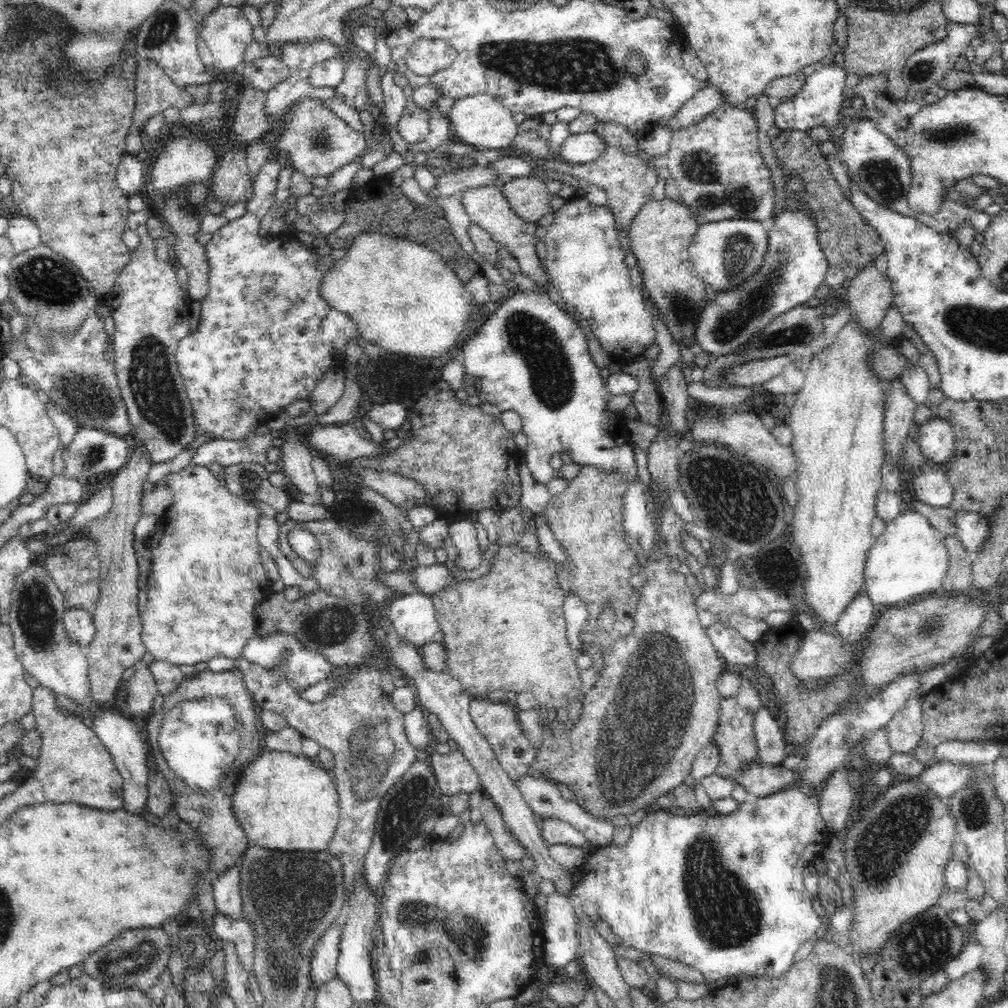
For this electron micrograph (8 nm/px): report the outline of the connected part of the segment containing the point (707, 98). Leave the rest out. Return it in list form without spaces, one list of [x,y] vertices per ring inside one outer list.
[[[706,84],[682,106],[681,110],[669,117],[669,123],[664,127],[668,127],[672,132],[688,128],[722,105],[727,105],[727,102],[720,89]]]

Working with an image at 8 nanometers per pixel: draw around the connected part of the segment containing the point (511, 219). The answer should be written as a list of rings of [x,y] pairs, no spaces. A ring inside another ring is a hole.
[[[482,185],[476,188],[465,188],[461,194],[463,207],[471,222],[476,223],[498,243],[502,243],[518,259],[519,270],[528,278],[537,282],[540,292],[547,292],[546,284],[551,283],[546,269],[542,266],[540,258],[536,253],[535,230],[536,223],[529,223],[522,220],[510,206],[507,198],[503,195],[503,189],[496,188],[495,185]]]

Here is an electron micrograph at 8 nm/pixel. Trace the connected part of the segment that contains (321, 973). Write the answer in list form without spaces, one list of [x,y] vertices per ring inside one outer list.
[[[331,925],[316,944],[310,961],[311,988],[318,989],[324,982],[334,978],[339,957],[341,930],[340,925],[333,927]]]

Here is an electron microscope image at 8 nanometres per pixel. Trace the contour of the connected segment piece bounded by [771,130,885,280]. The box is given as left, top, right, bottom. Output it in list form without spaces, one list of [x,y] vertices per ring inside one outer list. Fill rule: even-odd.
[[[783,130],[780,136],[771,140],[771,146],[777,161],[789,172],[798,174],[803,180],[805,191],[801,196],[801,208],[809,210],[817,226],[818,242],[822,247],[824,256],[829,265],[838,264],[843,268],[847,280],[852,280],[859,270],[862,270],[868,263],[874,262],[880,254],[885,252],[885,244],[878,234],[878,231],[867,223],[867,220],[855,209],[855,206],[848,201],[842,193],[842,188],[832,176],[831,169],[826,164],[826,158],[820,151],[820,145],[812,141],[806,131]]]

